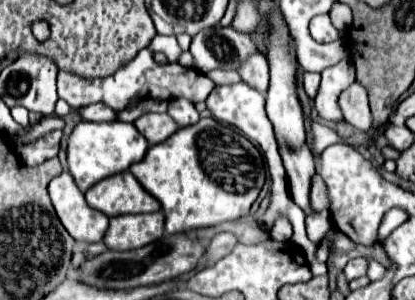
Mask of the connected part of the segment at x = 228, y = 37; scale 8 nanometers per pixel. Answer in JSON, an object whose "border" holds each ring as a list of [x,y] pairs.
{"border":[[[215,25],[199,31],[191,41],[191,55],[201,73],[213,69],[237,69],[237,65],[257,49],[249,35],[231,27]]]}

